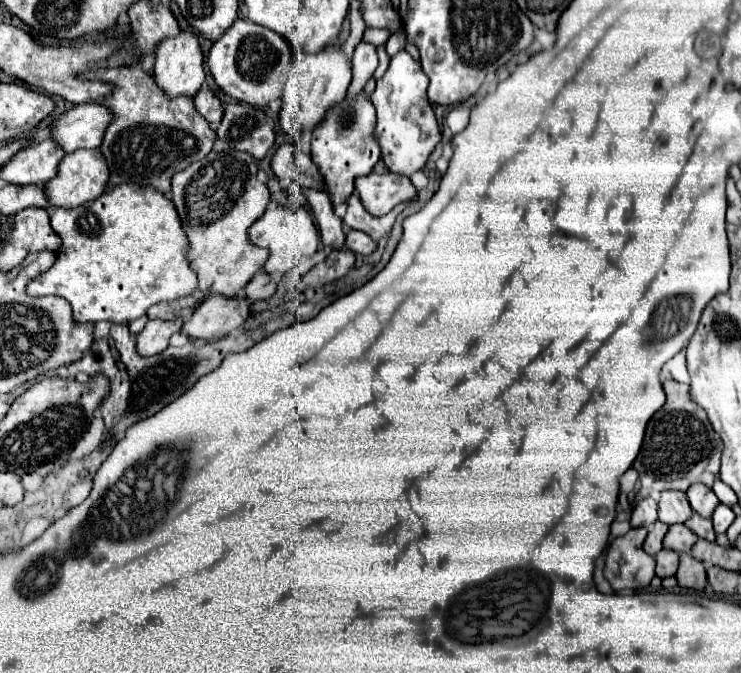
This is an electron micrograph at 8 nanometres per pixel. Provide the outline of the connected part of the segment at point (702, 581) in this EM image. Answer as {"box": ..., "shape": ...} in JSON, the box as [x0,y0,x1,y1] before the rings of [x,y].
{"box":[676,553,706,591],"shape":[[[688,553],[680,555],[680,569],[676,573],[676,579],[680,587],[702,591],[706,587],[706,567]]]}

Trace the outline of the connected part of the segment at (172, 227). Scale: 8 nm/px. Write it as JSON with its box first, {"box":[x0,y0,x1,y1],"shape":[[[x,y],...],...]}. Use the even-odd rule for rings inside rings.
{"box":[26,185,198,323],"shape":[[[118,185],[78,209],[52,209],[50,223],[54,233],[62,239],[62,245],[54,265],[32,279],[26,293],[30,297],[64,297],[72,305],[74,323],[130,323],[144,315],[152,305],[186,297],[198,287],[198,279],[186,263],[186,235],[178,213],[170,199],[152,187]]]}

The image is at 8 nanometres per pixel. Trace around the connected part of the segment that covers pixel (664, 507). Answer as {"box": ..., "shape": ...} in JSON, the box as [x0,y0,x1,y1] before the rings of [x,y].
{"box":[658,491,694,525],"shape":[[[662,491],[658,505],[660,505],[658,507],[658,521],[666,523],[666,525],[684,523],[694,513],[686,495],[680,491]]]}

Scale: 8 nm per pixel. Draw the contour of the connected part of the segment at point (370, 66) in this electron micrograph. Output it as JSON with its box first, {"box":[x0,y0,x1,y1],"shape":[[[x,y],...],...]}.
{"box":[346,41,378,101],"shape":[[[362,41],[362,43],[356,47],[354,59],[352,59],[354,77],[352,77],[352,83],[350,83],[350,87],[348,87],[348,95],[346,95],[350,101],[364,91],[364,85],[366,85],[366,81],[374,75],[376,67],[378,67],[376,47]]]}

